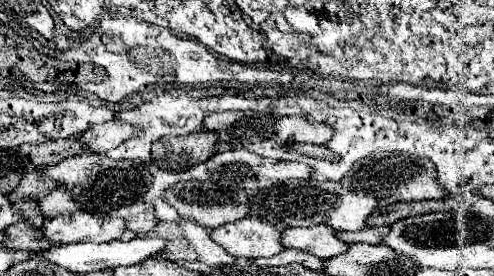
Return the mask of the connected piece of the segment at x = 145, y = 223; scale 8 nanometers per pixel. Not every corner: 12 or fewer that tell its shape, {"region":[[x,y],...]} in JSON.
{"region":[[145,201],[121,207],[111,215],[123,217],[133,233],[155,229],[153,205]]}

